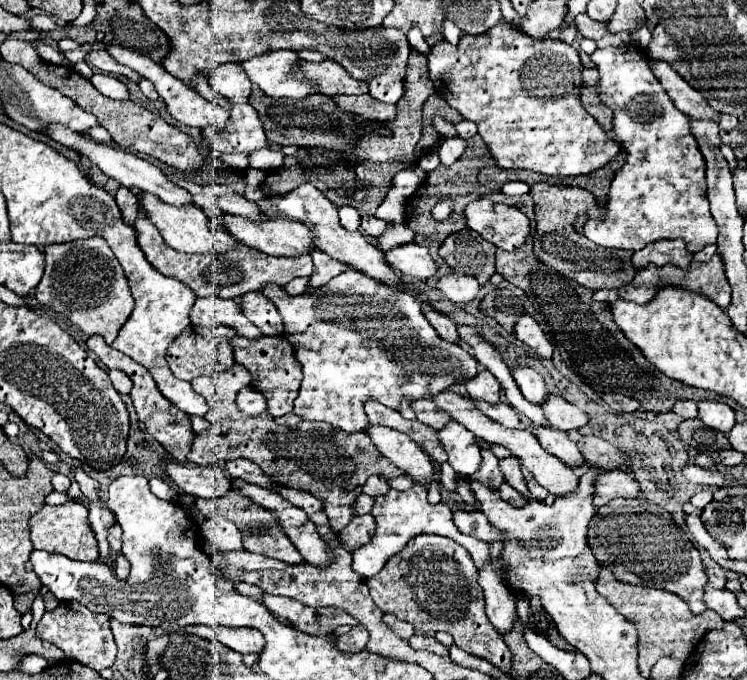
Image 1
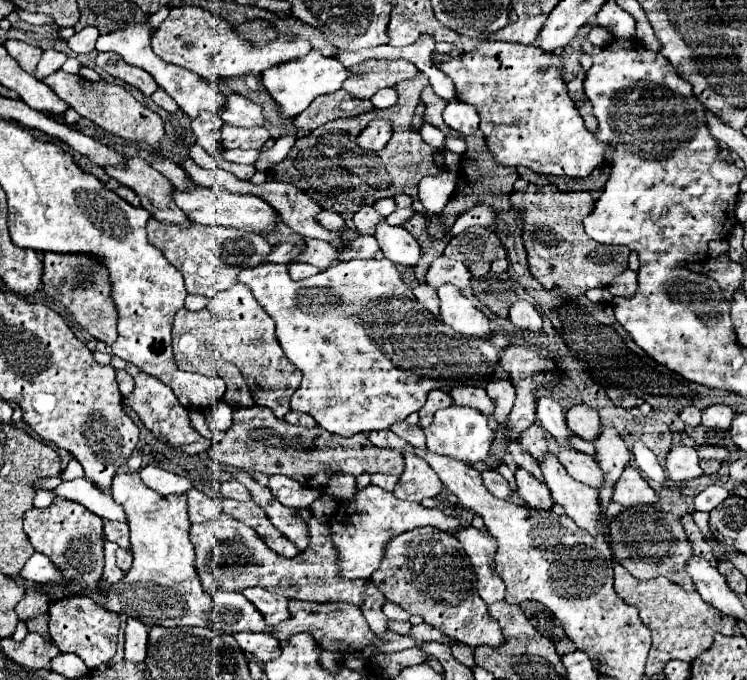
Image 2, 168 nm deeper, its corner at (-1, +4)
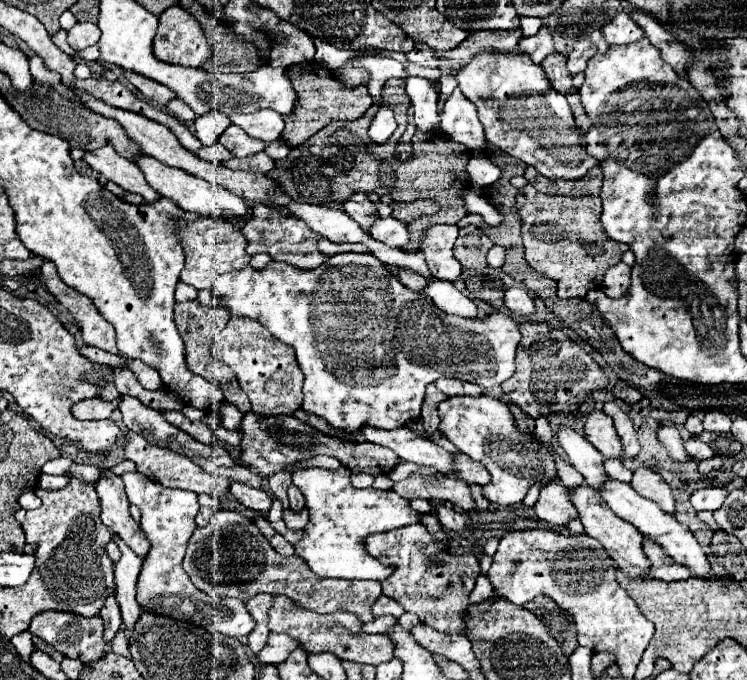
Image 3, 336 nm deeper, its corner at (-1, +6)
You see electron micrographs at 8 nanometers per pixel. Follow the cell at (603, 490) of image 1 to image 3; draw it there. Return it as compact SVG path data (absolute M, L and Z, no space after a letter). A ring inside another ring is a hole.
M638 468L638 470L634 472L632 488L634 488L640 496L656 502L664 512L674 514L674 510L676 510L676 500L674 500L672 488L666 484L666 480L664 480L658 472L654 472L654 470L650 470L650 468Z

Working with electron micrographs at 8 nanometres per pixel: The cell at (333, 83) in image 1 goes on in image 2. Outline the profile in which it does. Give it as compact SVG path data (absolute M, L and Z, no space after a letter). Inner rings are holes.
M368 60L348 70L352 70L352 78L348 78L342 88L354 98L370 98L376 90L396 86L418 72L408 60Z

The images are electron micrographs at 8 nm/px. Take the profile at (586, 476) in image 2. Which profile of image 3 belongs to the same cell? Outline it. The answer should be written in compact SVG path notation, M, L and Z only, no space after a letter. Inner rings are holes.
M612 478L606 482L600 496L616 512L616 516L620 516L622 520L628 520L630 524L634 524L644 538L650 538L652 542L660 544L668 552L670 558L674 558L676 562L688 566L692 570L692 576L698 576L698 578L708 578L710 576L710 564L706 560L706 552L696 542L696 538L688 530L688 526L680 524L672 514L660 510L652 500L642 498L638 492L634 492L634 488L630 484L624 484L624 482L618 482L618 480L612 480Z

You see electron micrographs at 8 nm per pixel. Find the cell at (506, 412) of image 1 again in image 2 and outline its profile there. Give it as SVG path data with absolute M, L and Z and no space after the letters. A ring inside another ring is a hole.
M456 386L456 388L450 390L450 396L452 396L454 404L458 404L458 406L476 408L484 416L492 416L494 414L492 400L488 398L484 388L478 388L478 386Z

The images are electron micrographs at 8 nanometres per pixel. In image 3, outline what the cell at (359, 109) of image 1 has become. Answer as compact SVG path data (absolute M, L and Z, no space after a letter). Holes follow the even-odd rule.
M318 62L288 66L286 76L292 80L292 86L296 88L296 94L298 94L296 112L282 116L286 122L286 128L282 132L282 140L290 148L296 148L298 144L308 140L312 134L322 130L332 120L358 120L372 106L372 96L368 94L366 86L352 88L352 90L340 88L340 84L330 76L330 72L326 72L326 68L322 68Z

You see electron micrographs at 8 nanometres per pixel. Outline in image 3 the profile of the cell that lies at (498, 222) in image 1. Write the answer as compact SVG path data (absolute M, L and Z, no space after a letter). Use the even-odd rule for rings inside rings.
M432 224L424 230L424 240L420 250L426 256L426 264L434 278L454 282L462 274L462 266L453 255L454 240L458 236L458 226Z

